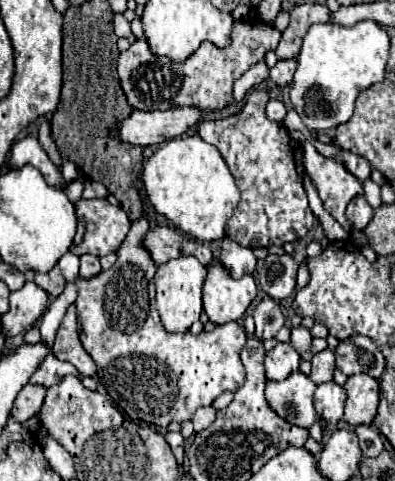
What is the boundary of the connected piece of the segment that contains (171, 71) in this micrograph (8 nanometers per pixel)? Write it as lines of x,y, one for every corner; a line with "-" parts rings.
237,20
231,32
231,44
217,48
211,42
203,42
199,50
185,62
177,64
165,56
155,56
149,50
145,38
135,40
127,52
119,56
119,80
129,104
135,110
169,110
179,106
203,106
207,110
223,110
233,102
233,82
239,80
253,64
261,62
269,50
275,50
281,33
257,20

